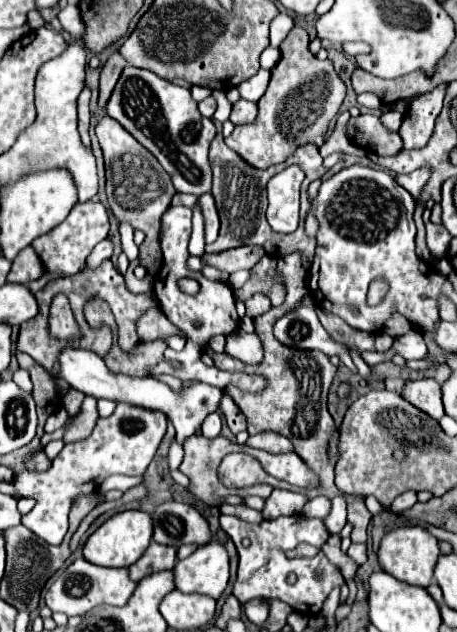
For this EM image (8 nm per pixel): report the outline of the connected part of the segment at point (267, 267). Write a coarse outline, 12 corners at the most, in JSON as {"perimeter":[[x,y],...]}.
{"perimeter":[[265,255],[235,291],[239,301],[263,293],[273,305],[283,303],[277,257]]}

